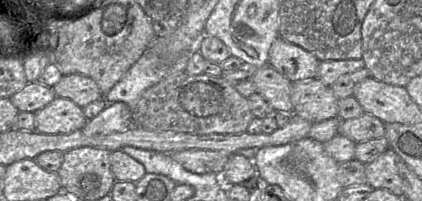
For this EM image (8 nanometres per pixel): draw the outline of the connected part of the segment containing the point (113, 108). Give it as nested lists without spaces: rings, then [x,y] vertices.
[[[124,102],[107,104],[102,112],[88,120],[81,129],[85,135],[108,135],[127,130],[132,125],[132,113]]]

